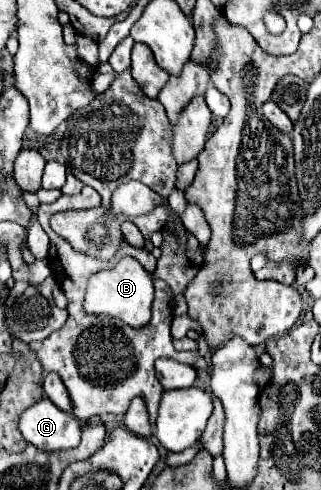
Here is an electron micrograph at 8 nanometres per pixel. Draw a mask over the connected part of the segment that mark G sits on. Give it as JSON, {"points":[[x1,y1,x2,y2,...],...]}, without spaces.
{"points":[[49,398,39,400,19,416,19,432,29,444,47,452,77,448,81,440,79,420,61,412]]}

